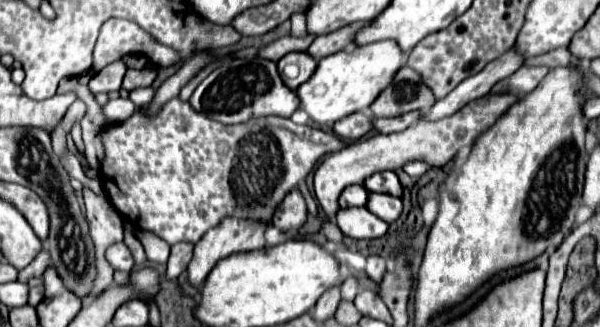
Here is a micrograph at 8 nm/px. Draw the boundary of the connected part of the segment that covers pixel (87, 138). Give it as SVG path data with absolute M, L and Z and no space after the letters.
M65 78L61 81L63 83L62 92L74 91L79 95L79 99L87 105L87 113L85 117L81 119L81 127L83 127L83 143L85 143L85 157L87 161L99 169L99 161L103 157L103 149L101 149L101 135L103 135L103 129L109 125L109 121L105 119L105 115L101 113L101 107L95 103L93 99L93 93L85 87L77 83L76 78Z

